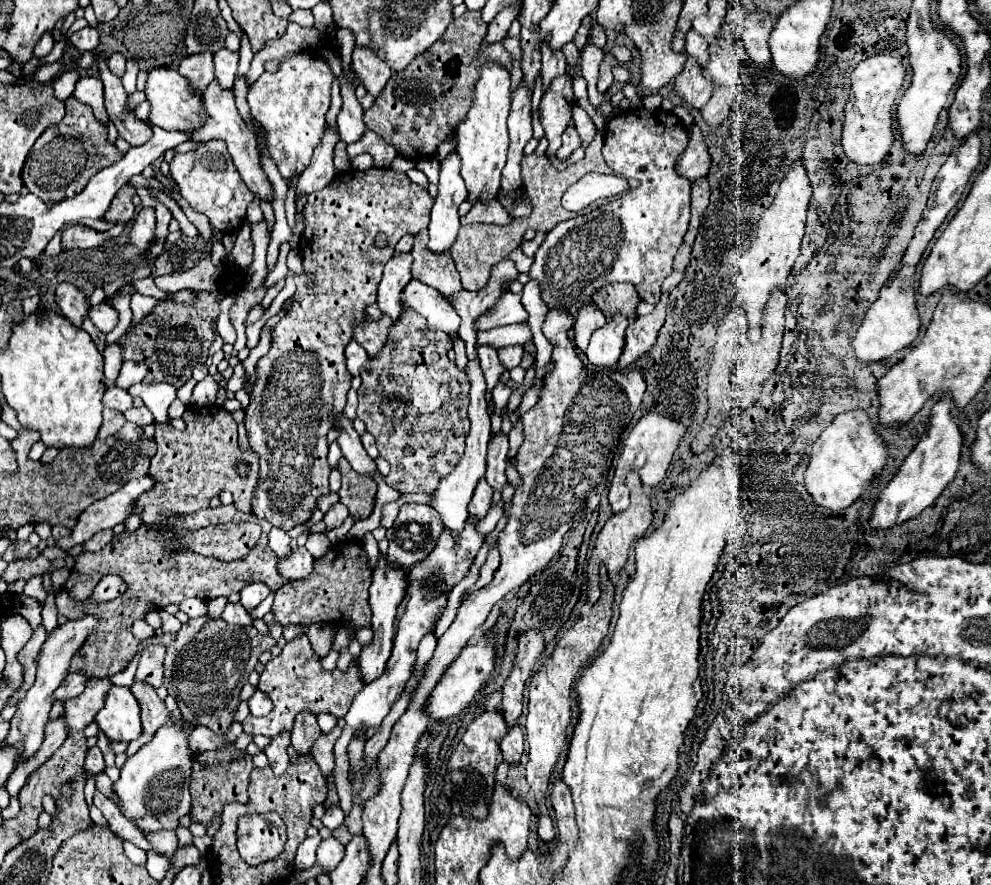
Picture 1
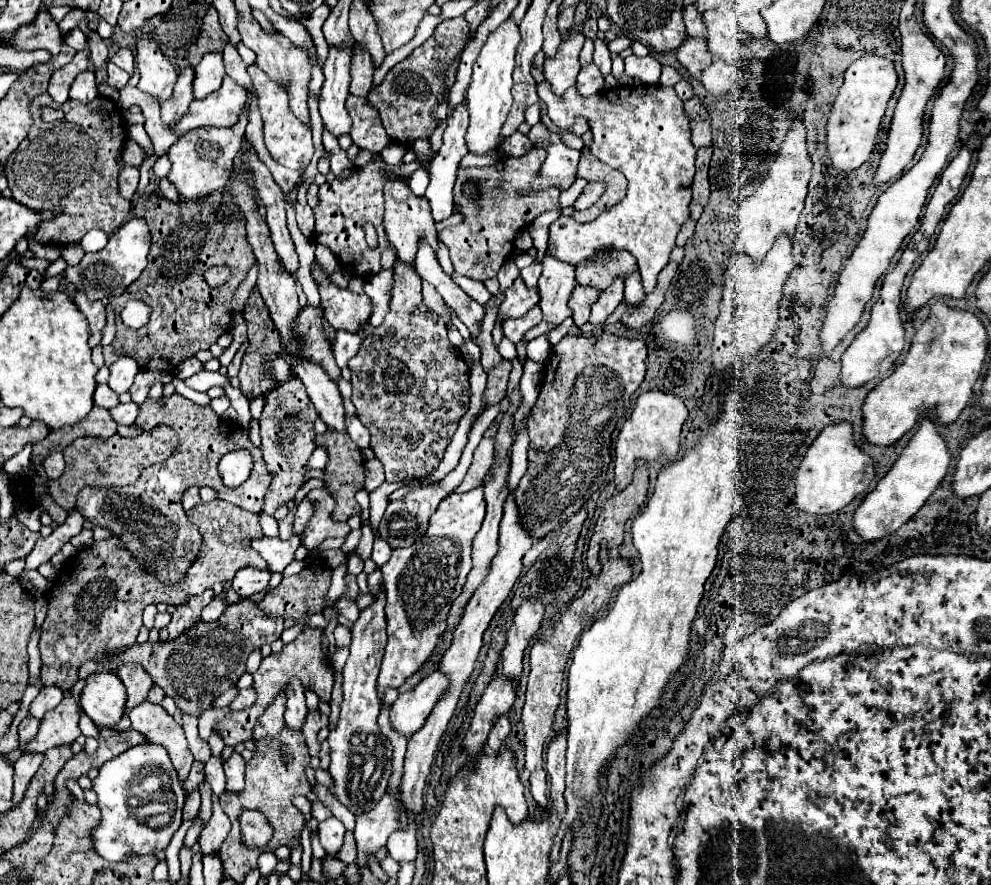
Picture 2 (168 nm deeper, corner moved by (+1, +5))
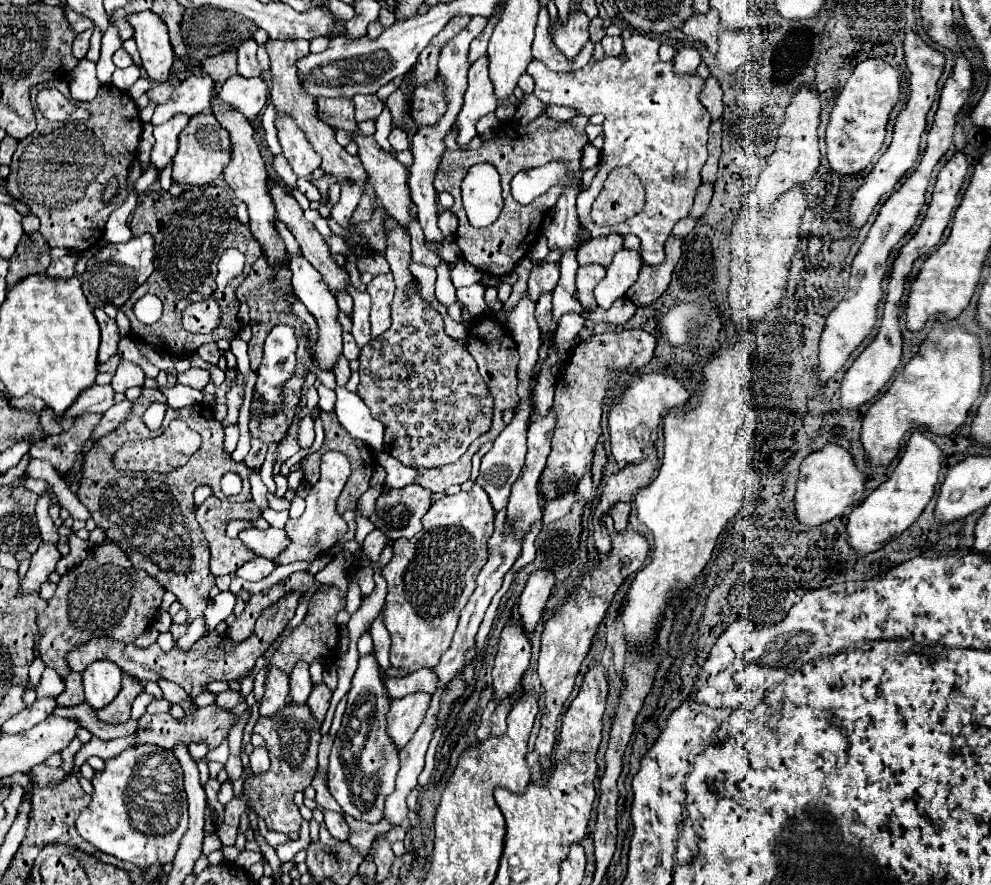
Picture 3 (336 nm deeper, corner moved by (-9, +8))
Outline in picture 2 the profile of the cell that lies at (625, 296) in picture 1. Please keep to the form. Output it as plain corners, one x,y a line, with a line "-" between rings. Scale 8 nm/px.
610,251
596,255
592,263
580,263
580,267
576,267
576,281
580,285
604,291
612,285
614,279
626,279
634,271
636,259
632,259
632,255
628,255
626,251

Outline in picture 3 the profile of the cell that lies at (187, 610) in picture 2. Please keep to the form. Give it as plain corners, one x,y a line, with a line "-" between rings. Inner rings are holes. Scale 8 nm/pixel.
142,388
140,398
132,402
130,416
108,436
104,436
98,444
90,448
90,452
84,456
84,476
80,482
78,498
80,502
90,510
92,520
98,528
104,530
106,538
120,546
120,550
130,558
134,568
146,570
152,578
156,578
166,590
174,592
178,602
188,610
188,622
202,616
208,606
208,592
214,586
214,574
208,568
210,552
208,542
198,528
196,516
190,514
192,504
192,492
200,484
208,484
216,498
222,498
220,480
226,472
238,472
242,476
242,490
236,496
230,496
234,502
246,502
250,500
250,484
248,484
248,472
260,472
260,468
248,468
243,461
236,462
230,454
224,454
222,440
224,430
222,424
214,420
212,410
208,406
196,404
192,408
168,408
164,418
180,418
186,420
190,428
194,428
202,436
200,450
190,458
190,464
176,468
168,474
144,474
144,472
118,472
112,464
114,452
125,442
154,438
161,434
167,426
164,419
162,427
157,431
149,430
142,421
144,410
152,402
166,404
166,396
158,388
-
204,456
204,458
200,458
-
184,512
184,514
182,514

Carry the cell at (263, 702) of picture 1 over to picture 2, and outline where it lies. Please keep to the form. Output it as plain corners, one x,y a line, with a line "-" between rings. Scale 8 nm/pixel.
248,687
244,691
238,693
238,697
230,703
232,711
242,711
246,707
250,707
252,703
256,703
256,687

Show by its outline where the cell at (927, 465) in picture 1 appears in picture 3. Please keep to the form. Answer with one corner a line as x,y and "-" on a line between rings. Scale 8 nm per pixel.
920,430
912,432
892,476
884,484
880,484
848,516
848,524
846,524
848,546
858,556
866,556
870,552
880,550
892,536
900,536
922,514
922,510
934,496
934,486
938,482
938,472
940,472
942,460
944,458
942,458
940,448
924,432
920,432

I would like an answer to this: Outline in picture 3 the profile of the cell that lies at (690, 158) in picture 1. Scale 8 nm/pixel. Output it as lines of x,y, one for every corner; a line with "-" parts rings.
714,76
706,78
706,86
704,86
702,94
700,94
700,102
706,106
712,120
722,116
722,88
720,88
720,84
718,84
718,80

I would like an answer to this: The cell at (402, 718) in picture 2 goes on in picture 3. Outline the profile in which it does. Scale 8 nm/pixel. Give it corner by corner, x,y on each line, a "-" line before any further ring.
424,692
408,694
400,700
390,702
390,710
386,714
386,734
398,750
402,750
410,742
410,738
418,730
418,724
422,724
428,702
430,694

